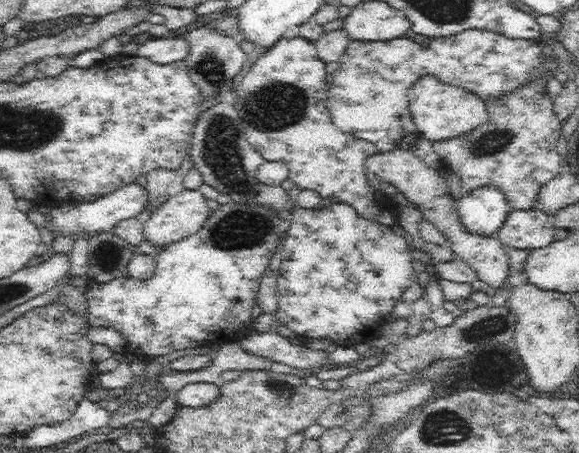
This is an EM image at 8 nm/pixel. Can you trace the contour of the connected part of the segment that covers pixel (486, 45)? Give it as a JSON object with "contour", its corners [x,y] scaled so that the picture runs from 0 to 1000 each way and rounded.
{"contour":[[[815,62],[784,79],[743,84],[737,104],[701,82],[679,84],[665,91],[617,91],[606,88],[598,115],[585,128],[584,150],[577,159],[573,183],[566,194],[566,238],[577,274],[591,291],[604,294],[646,316],[656,338],[677,331],[715,331],[718,316],[727,305],[712,254],[705,245],[705,199],[712,194],[722,172],[750,166],[760,179],[777,188],[798,192],[826,210],[836,225],[843,219],[865,214],[876,203],[921,174],[931,159],[934,132],[940,128],[934,86],[905,88],[883,84],[829,62]]]}

